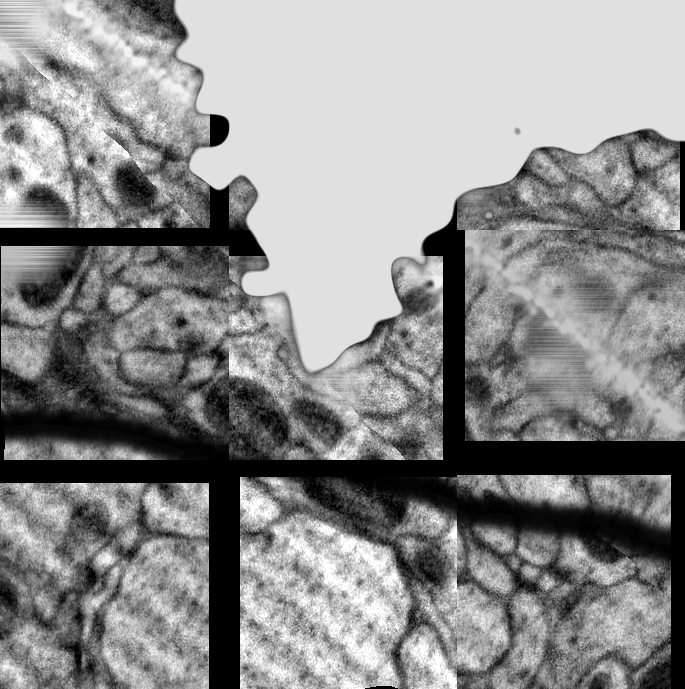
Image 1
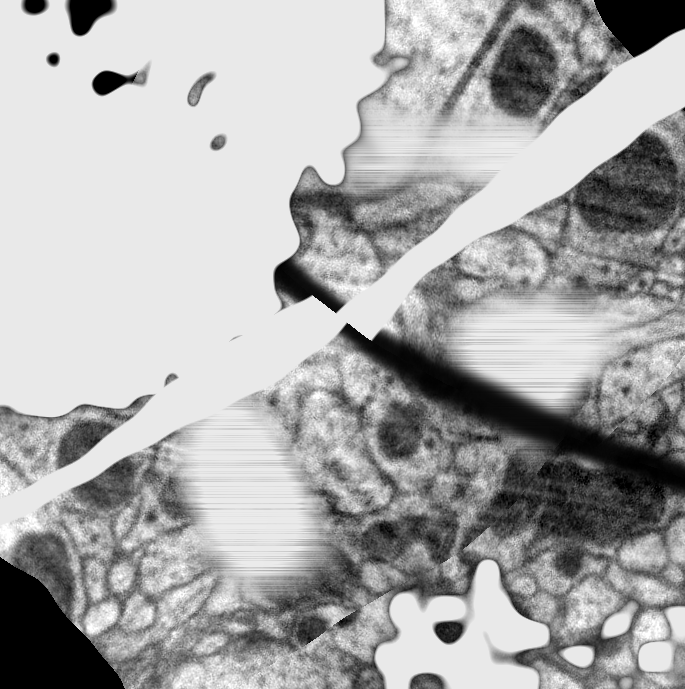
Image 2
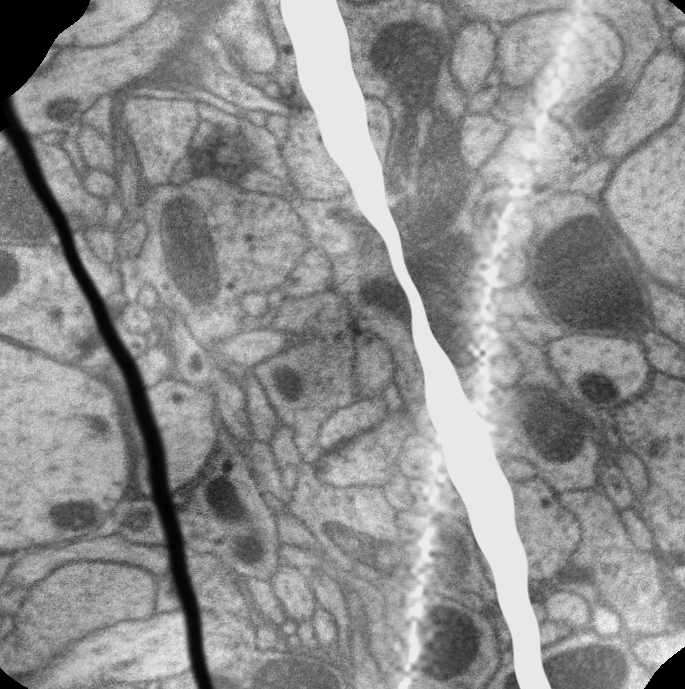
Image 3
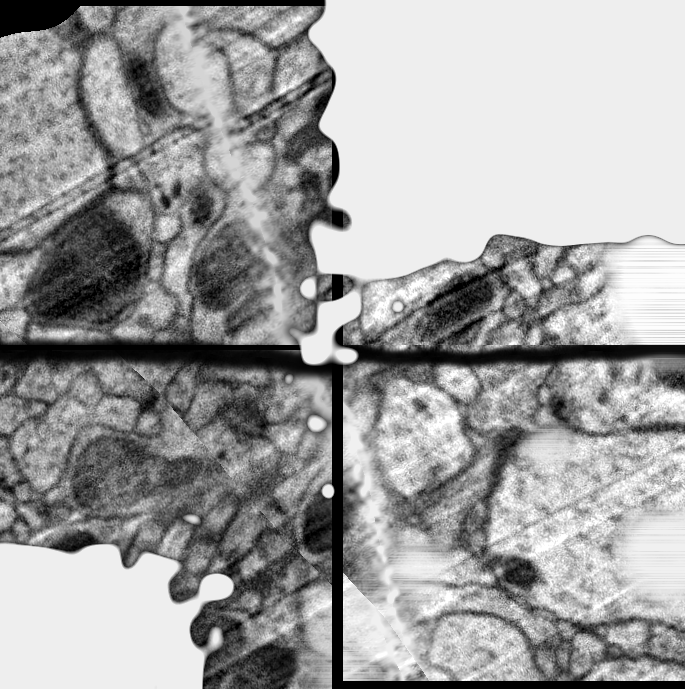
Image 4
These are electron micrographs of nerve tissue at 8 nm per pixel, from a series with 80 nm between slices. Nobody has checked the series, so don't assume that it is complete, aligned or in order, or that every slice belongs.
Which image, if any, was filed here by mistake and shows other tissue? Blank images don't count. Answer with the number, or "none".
none

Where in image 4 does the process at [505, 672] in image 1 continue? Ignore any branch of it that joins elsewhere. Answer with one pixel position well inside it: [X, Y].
[253, 65]

